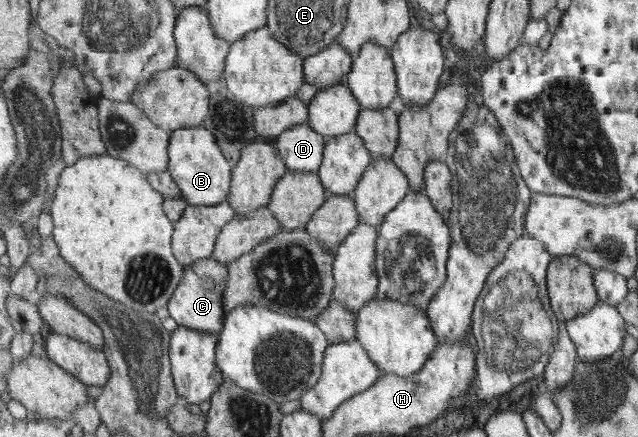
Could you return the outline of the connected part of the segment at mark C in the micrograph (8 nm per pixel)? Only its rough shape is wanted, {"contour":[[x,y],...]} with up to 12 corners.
{"contour":[[213,256],[187,266],[168,304],[179,326],[219,334],[230,272]]}

